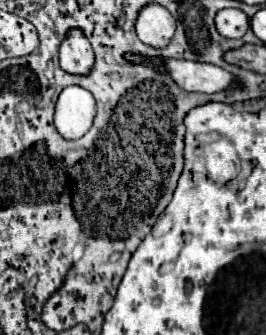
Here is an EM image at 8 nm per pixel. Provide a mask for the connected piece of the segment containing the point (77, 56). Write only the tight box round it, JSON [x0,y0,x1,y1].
[59,28,95,74]

